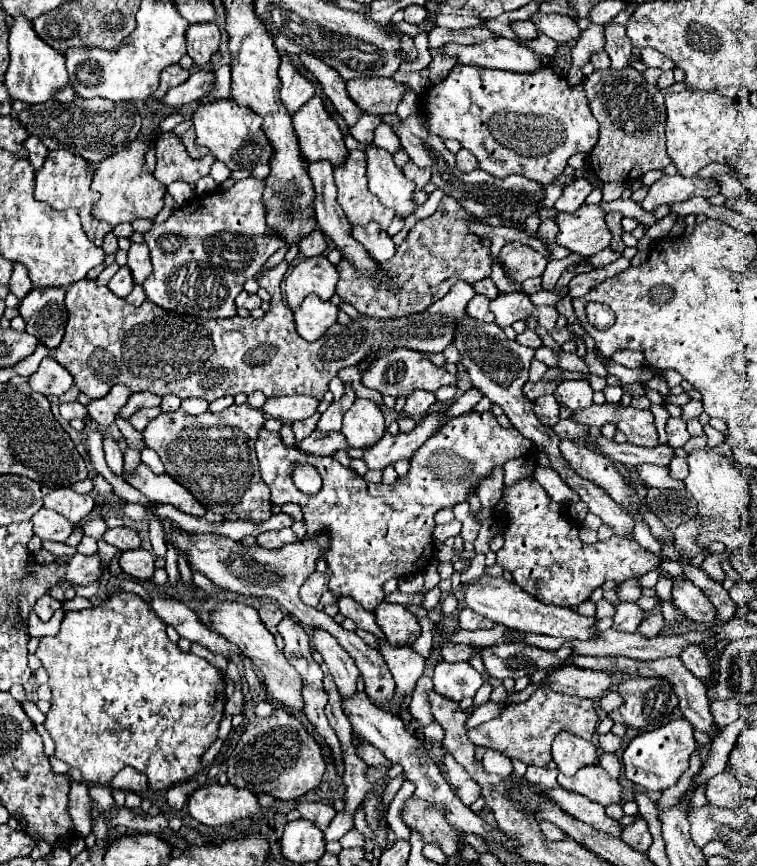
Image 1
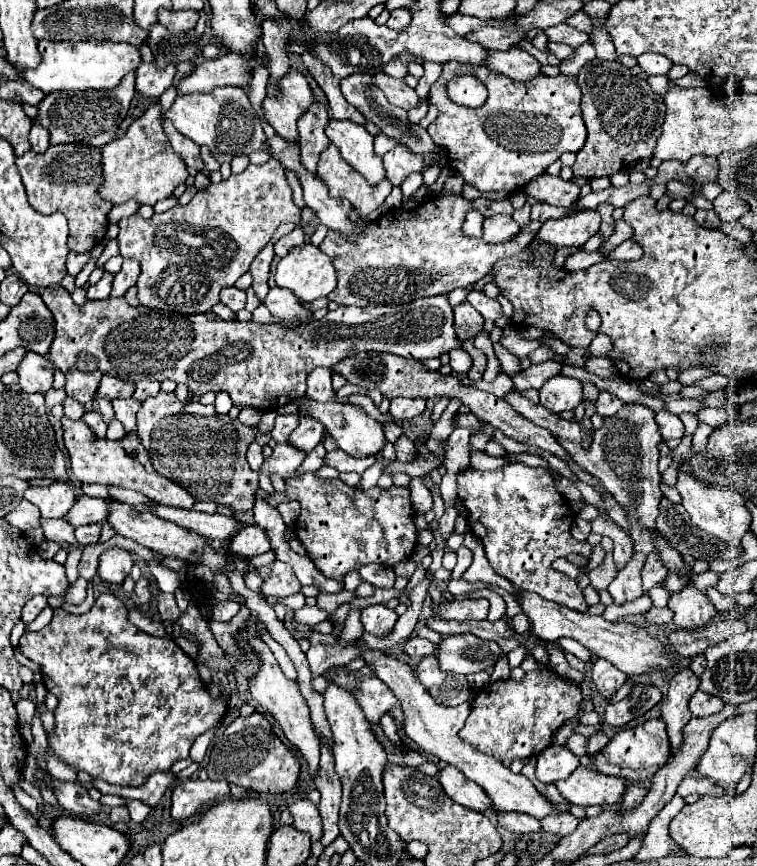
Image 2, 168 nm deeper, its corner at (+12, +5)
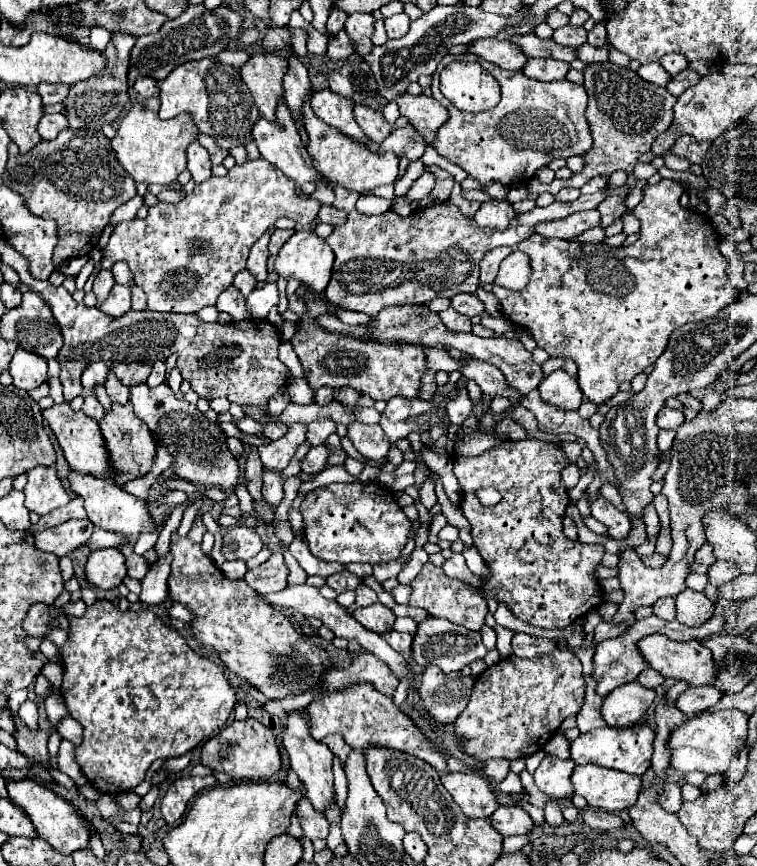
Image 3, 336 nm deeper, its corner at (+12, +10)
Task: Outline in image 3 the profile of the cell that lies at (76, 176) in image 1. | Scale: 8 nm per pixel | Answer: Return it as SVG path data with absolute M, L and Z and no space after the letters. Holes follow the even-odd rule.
M91 128L65 130L59 138L41 142L27 154L11 154L9 148L3 182L23 196L31 214L57 222L57 246L53 252L55 266L69 258L87 256L97 246L113 212L137 194L133 178L129 178L117 162L109 138L101 130Z

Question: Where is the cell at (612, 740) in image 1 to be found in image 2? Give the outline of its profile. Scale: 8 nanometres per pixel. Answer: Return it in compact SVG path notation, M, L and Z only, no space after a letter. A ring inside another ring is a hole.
M575 733L575 735L571 735L571 737L569 737L567 747L569 747L577 757L581 757L581 755L585 755L585 753L587 753L587 737L583 737L583 735Z

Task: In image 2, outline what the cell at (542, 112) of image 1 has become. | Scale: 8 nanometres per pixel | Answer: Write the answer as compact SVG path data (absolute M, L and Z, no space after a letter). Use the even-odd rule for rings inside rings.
M447 61L443 65L441 77L431 85L429 101L439 109L437 119L429 125L429 135L433 141L443 147L449 155L451 167L463 175L463 179L479 189L479 191L521 191L525 183L535 179L537 175L545 173L545 169L555 163L565 151L579 151L585 143L585 123L581 117L581 91L577 87L577 77L567 77L567 75L557 75L557 77L547 77L547 75L537 75L529 81L513 81L501 73L489 71L485 65L469 65L469 63L457 63L457 61ZM459 75L473 75L477 77L489 91L489 97L483 107L479 109L467 109L457 105L455 101L449 99L447 95L447 81L459 77Z

